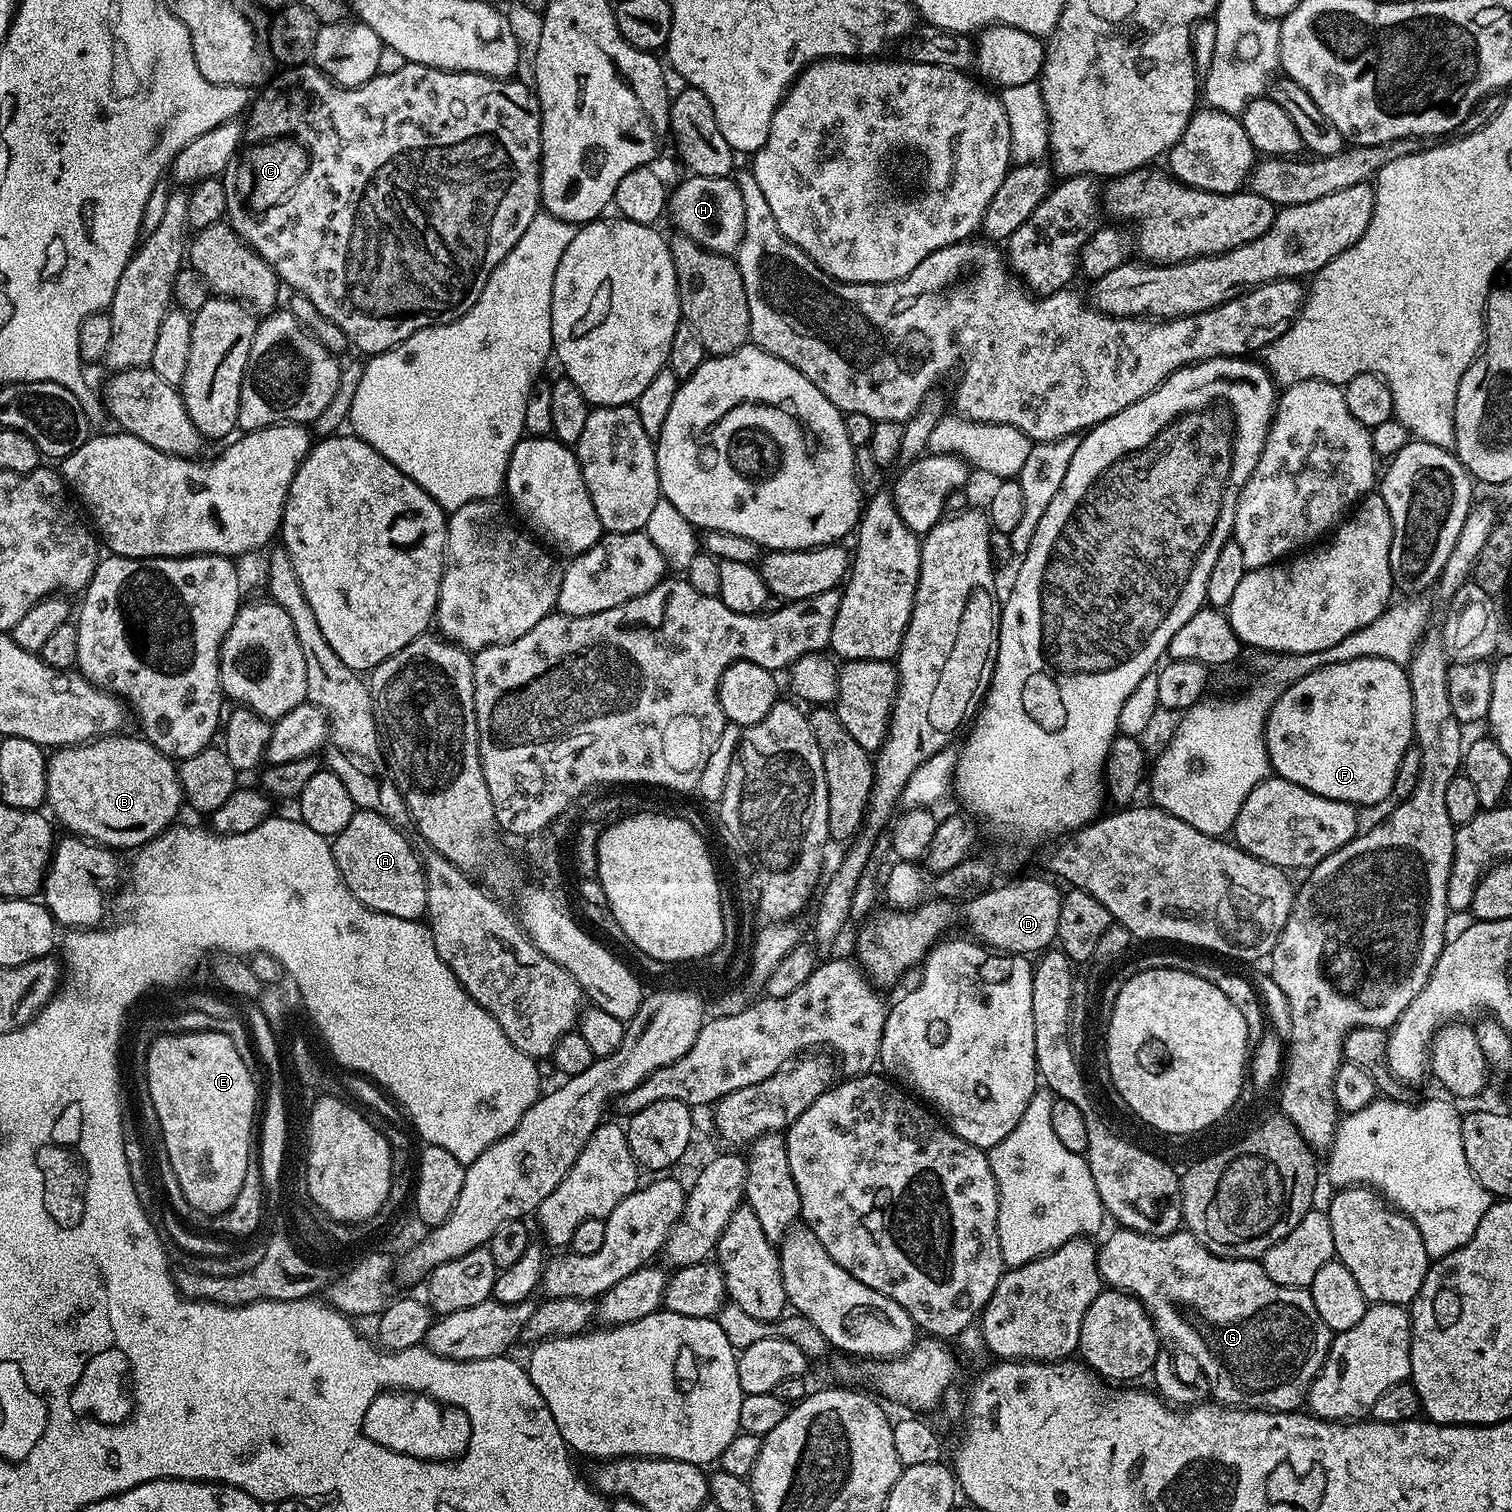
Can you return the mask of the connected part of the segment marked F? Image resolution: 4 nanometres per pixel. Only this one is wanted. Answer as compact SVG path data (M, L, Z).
M1354 658L1337 664L1323 664L1321 668L1315 668L1310 674L1306 674L1298 682L1291 684L1274 702L1274 706L1268 715L1268 721L1264 727L1264 741L1268 751L1268 763L1275 775L1286 778L1322 798L1334 798L1347 804L1363 806L1363 804L1380 804L1384 799L1392 796L1394 778L1398 774L1398 766L1402 762L1402 754L1406 754L1408 748L1413 747L1414 737L1414 702L1408 674L1403 664L1386 662L1386 658Z

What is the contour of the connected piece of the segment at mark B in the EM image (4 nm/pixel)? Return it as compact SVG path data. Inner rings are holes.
M113 734L87 744L74 744L71 748L55 749L48 756L46 770L47 807L52 807L51 815L69 833L87 838L103 847L113 850L132 848L139 850L153 838L173 827L176 815L184 804L184 791L176 773L177 765L169 757L163 756L149 742L136 736Z

